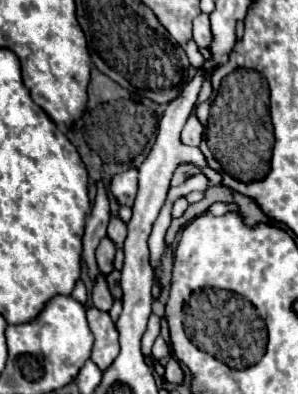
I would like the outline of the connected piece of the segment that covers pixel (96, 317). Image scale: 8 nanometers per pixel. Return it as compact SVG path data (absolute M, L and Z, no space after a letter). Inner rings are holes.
M87 308L89 328L95 336L95 346L91 352L91 360L105 370L117 358L119 352L119 332L109 312L99 312L97 308Z

